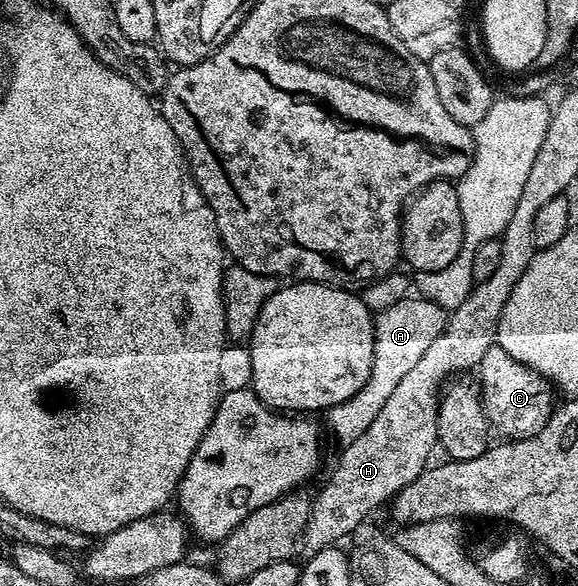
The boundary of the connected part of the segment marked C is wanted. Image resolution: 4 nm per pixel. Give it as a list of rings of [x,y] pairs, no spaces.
[[[492,347],[483,354],[480,364],[475,369],[476,383],[479,385],[479,399],[485,416],[489,420],[490,429],[497,432],[498,437],[509,440],[522,440],[535,436],[548,422],[555,411],[553,404],[554,385],[535,372],[517,364],[505,350]]]

